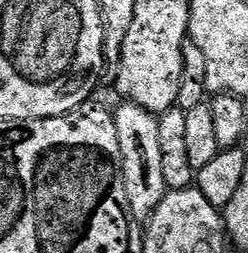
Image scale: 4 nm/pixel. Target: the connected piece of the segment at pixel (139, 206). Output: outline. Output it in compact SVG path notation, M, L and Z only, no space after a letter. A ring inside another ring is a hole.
M123 102L119 109L114 109L113 115L117 126L117 142L121 142L125 194L135 219L146 222L169 190L165 174L161 171L161 142L157 142L159 116L130 102Z

